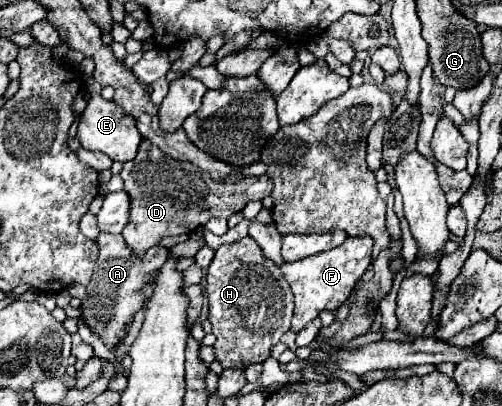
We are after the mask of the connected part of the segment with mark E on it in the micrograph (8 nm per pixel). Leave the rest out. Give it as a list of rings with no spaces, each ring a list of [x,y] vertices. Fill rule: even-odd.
[[[91,77],[85,81],[85,89],[89,91],[89,103],[81,115],[81,123],[77,129],[77,137],[81,139],[81,145],[89,151],[101,151],[107,153],[113,161],[131,161],[137,155],[139,143],[141,143],[141,133],[137,131],[137,123],[135,117],[127,115],[117,103],[113,101],[105,101],[101,97],[101,85],[95,83]]]

